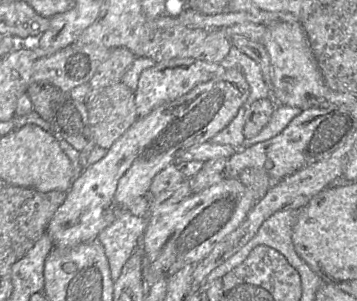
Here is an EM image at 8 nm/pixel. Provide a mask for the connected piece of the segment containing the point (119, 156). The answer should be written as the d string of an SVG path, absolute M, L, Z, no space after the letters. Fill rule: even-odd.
M237 68L227 69L215 79L195 86L188 93L154 108L137 120L120 136L106 154L84 170L72 182L66 198L55 211L46 228L53 247L70 248L97 238L132 201L148 195L154 176L177 161L180 152L209 141L224 129L246 102L250 87Z

